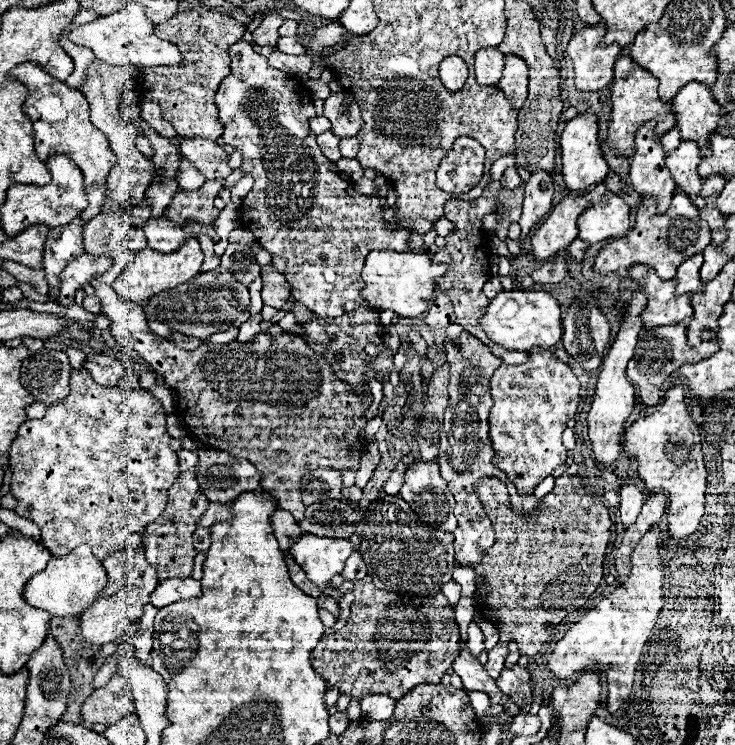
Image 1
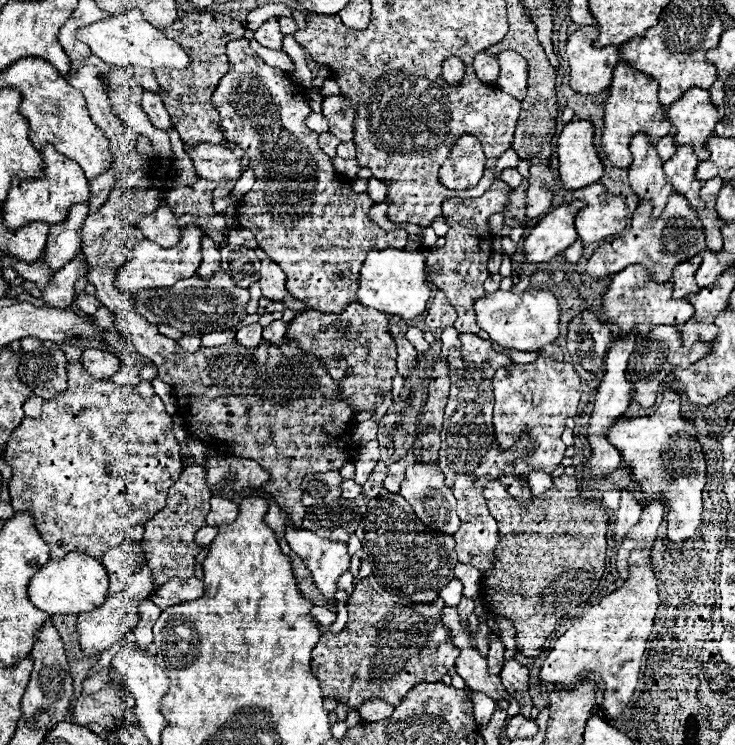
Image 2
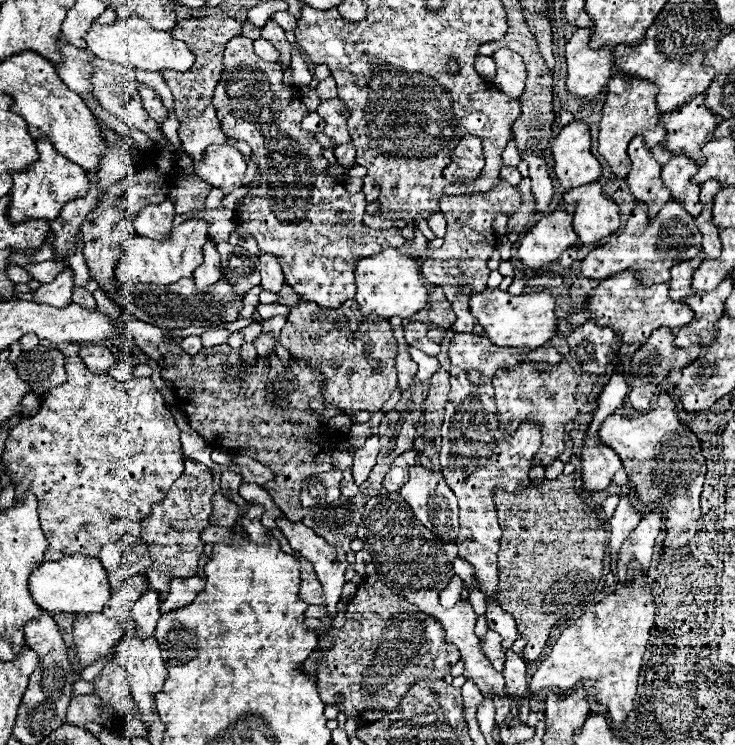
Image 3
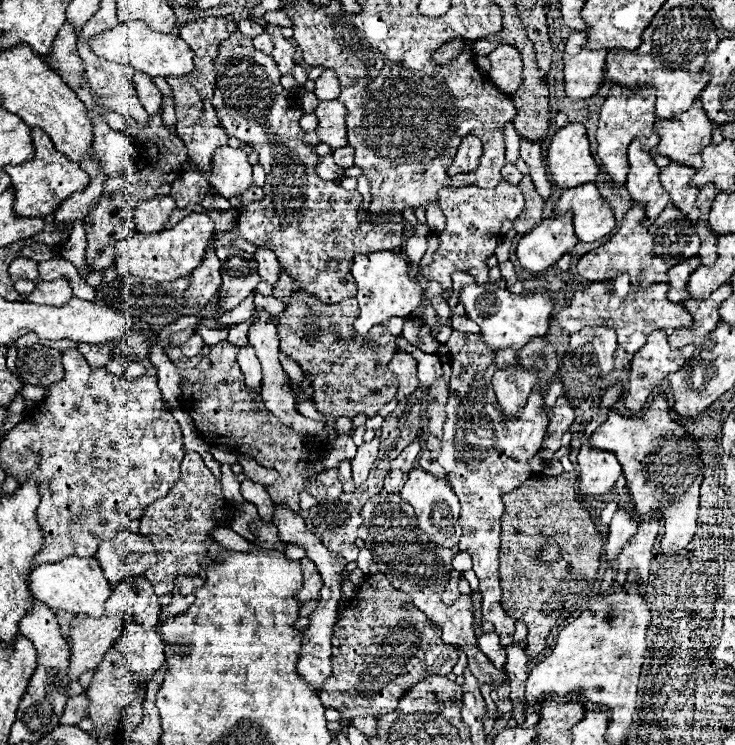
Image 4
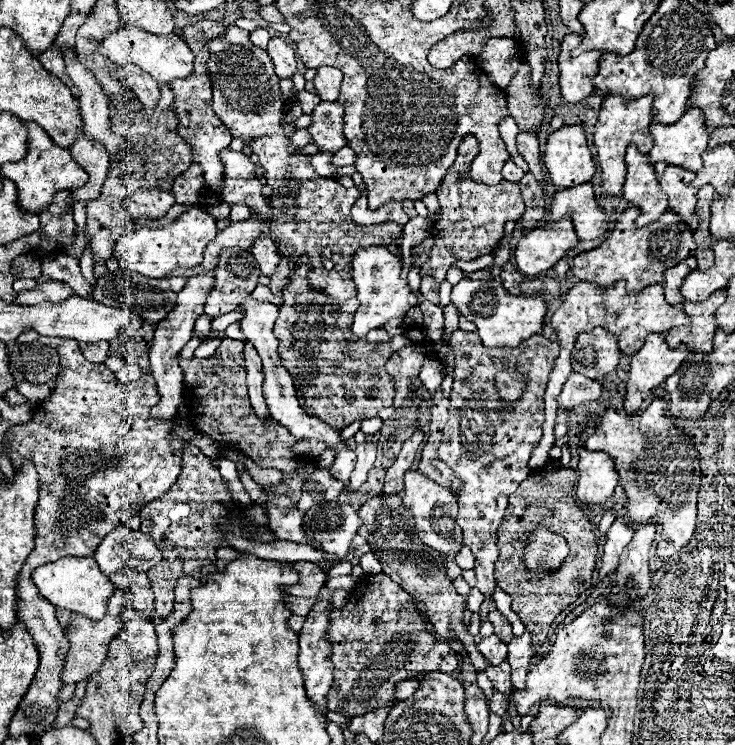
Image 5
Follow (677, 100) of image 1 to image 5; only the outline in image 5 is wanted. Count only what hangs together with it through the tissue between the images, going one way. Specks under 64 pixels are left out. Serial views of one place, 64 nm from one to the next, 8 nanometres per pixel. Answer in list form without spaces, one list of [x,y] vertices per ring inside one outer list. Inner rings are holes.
[[[690,106],[684,112],[684,116],[678,122],[674,122],[674,124],[652,124],[650,126],[650,132],[654,136],[654,146],[648,152],[650,164],[656,164],[658,160],[664,160],[666,164],[674,164],[674,166],[680,166],[680,168],[688,168],[692,172],[698,172],[702,168],[700,154],[708,148],[710,132],[706,128],[704,114],[702,114],[700,108]]]

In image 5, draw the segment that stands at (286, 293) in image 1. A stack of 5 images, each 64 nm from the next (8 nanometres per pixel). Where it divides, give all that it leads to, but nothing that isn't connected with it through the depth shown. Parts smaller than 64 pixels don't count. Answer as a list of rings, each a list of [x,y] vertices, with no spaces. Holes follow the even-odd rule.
[[[260,236],[252,244],[252,256],[254,256],[254,260],[260,266],[260,274],[262,276],[268,276],[268,278],[274,274],[278,262],[280,262],[280,256],[276,254],[274,242],[270,238],[266,238],[266,236]]]

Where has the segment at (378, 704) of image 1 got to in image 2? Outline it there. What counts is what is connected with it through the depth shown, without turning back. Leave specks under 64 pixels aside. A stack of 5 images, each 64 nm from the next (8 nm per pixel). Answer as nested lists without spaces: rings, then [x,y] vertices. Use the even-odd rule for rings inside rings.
[[[372,698],[372,700],[368,700],[366,704],[360,706],[360,716],[366,722],[382,722],[382,720],[386,720],[386,718],[392,716],[392,710],[394,708],[386,700]]]

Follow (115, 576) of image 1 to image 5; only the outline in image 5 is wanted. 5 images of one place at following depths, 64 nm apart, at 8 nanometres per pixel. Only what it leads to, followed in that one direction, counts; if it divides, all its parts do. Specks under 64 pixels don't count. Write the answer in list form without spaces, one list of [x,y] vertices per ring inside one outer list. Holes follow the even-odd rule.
[[[120,526],[100,542],[94,560],[98,562],[100,570],[110,576],[120,572],[120,568],[146,572],[148,568],[156,566],[162,556],[150,536],[130,530],[128,526]]]

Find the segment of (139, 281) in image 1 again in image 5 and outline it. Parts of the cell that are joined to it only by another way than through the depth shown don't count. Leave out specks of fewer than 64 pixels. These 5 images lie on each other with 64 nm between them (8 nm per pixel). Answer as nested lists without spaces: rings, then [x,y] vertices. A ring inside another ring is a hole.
[[[192,208],[182,214],[174,224],[164,228],[144,228],[138,232],[128,232],[114,246],[114,256],[124,272],[138,272],[148,278],[164,278],[176,268],[194,268],[202,262],[204,248],[216,238],[216,222],[202,208]]]

